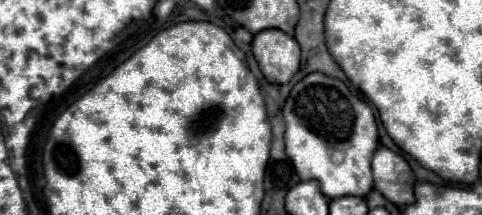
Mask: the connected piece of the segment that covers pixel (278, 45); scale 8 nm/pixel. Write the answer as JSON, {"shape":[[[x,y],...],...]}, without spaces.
{"shape":[[[264,29],[252,39],[252,53],[270,83],[288,83],[300,69],[300,45],[280,29]]]}

